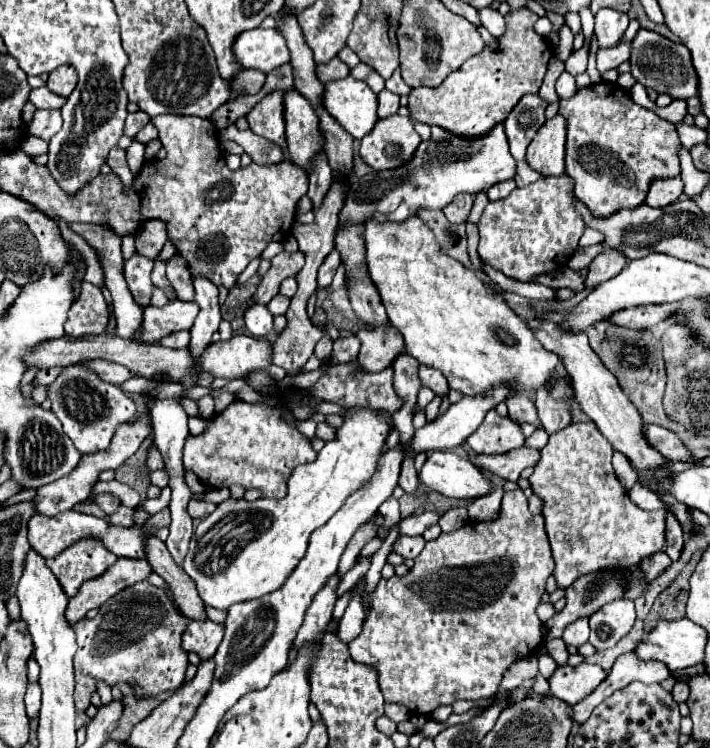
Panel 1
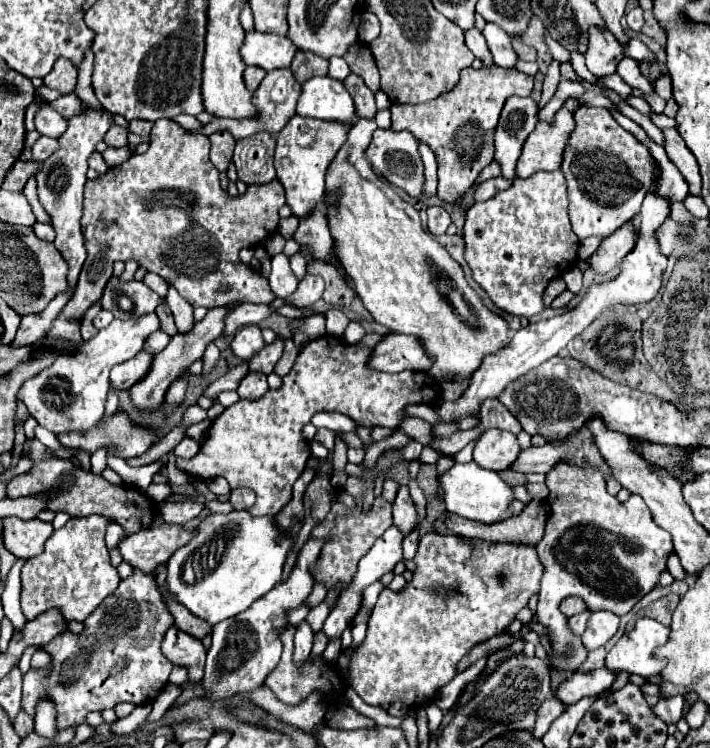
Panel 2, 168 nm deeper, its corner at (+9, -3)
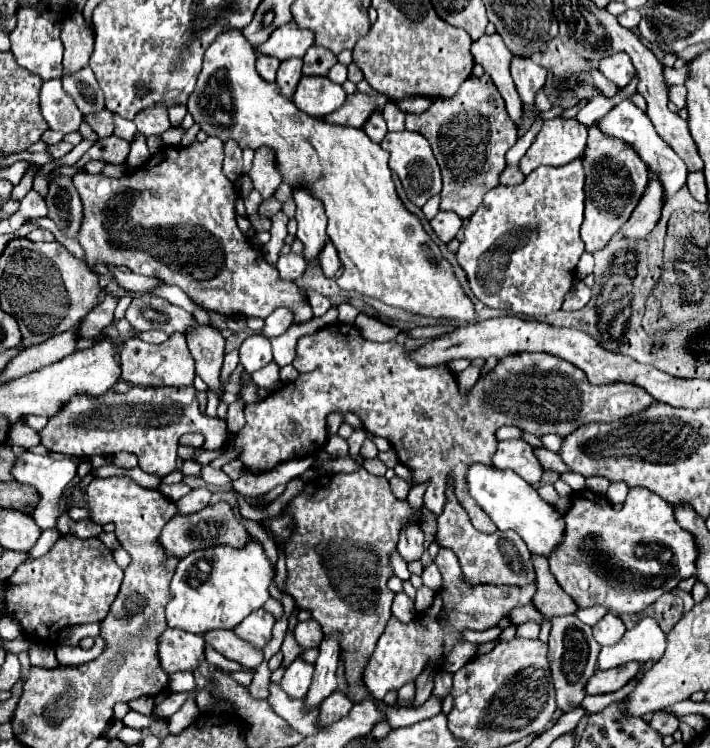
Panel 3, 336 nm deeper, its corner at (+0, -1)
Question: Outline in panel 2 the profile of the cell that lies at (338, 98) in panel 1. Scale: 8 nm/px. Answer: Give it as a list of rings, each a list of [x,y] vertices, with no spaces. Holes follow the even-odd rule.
[[[329,76],[311,78],[303,84],[303,92],[297,102],[297,114],[319,120],[345,122],[347,126],[353,126],[357,118],[355,102],[349,90],[345,90],[345,82],[337,82]]]

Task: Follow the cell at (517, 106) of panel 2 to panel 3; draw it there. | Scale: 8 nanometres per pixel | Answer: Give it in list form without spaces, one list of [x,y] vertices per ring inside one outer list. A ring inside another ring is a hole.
[[[484,34],[476,42],[472,42],[472,58],[492,78],[492,82],[496,84],[496,88],[500,90],[500,94],[504,98],[504,104],[506,104],[510,118],[514,122],[518,122],[522,118],[524,110],[522,110],[520,96],[518,96],[514,82],[512,82],[512,76],[510,76],[512,54],[504,46],[502,38],[498,34],[492,34],[492,36]]]

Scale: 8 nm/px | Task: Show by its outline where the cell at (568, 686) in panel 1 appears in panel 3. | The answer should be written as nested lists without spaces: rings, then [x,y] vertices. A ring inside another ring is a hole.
[[[624,664],[622,668],[612,668],[612,670],[598,670],[592,678],[590,684],[586,684],[586,694],[608,694],[620,690],[624,684],[628,684],[632,678],[636,678],[640,672],[640,664]]]

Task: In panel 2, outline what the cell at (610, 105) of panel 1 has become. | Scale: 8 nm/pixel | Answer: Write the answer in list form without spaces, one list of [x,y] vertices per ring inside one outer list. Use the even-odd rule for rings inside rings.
[[[579,106],[573,118],[575,118],[575,130],[569,136],[563,154],[563,164],[561,164],[561,170],[565,170],[565,178],[567,178],[567,196],[571,202],[569,216],[571,216],[573,232],[581,240],[587,236],[605,238],[639,214],[643,198],[649,192],[649,186],[653,184],[653,166],[657,166],[657,162],[649,154],[649,148],[643,146],[631,132],[621,128],[607,108]]]

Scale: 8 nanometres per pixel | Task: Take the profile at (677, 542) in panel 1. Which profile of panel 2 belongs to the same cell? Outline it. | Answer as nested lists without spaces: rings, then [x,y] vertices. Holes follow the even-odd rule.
[[[671,552],[671,554],[669,554],[669,558],[667,558],[667,570],[669,570],[669,574],[671,574],[675,580],[681,580],[681,578],[685,576],[685,570],[681,568],[679,558],[677,558],[677,554],[675,554],[675,552]]]

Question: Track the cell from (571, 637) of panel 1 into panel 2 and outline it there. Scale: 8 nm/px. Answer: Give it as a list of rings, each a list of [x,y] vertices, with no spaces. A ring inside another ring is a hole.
[[[589,612],[571,616],[571,618],[567,620],[567,626],[573,630],[573,634],[579,634],[579,636],[581,636],[581,634],[585,632],[585,622],[587,622],[587,618],[589,618]]]

